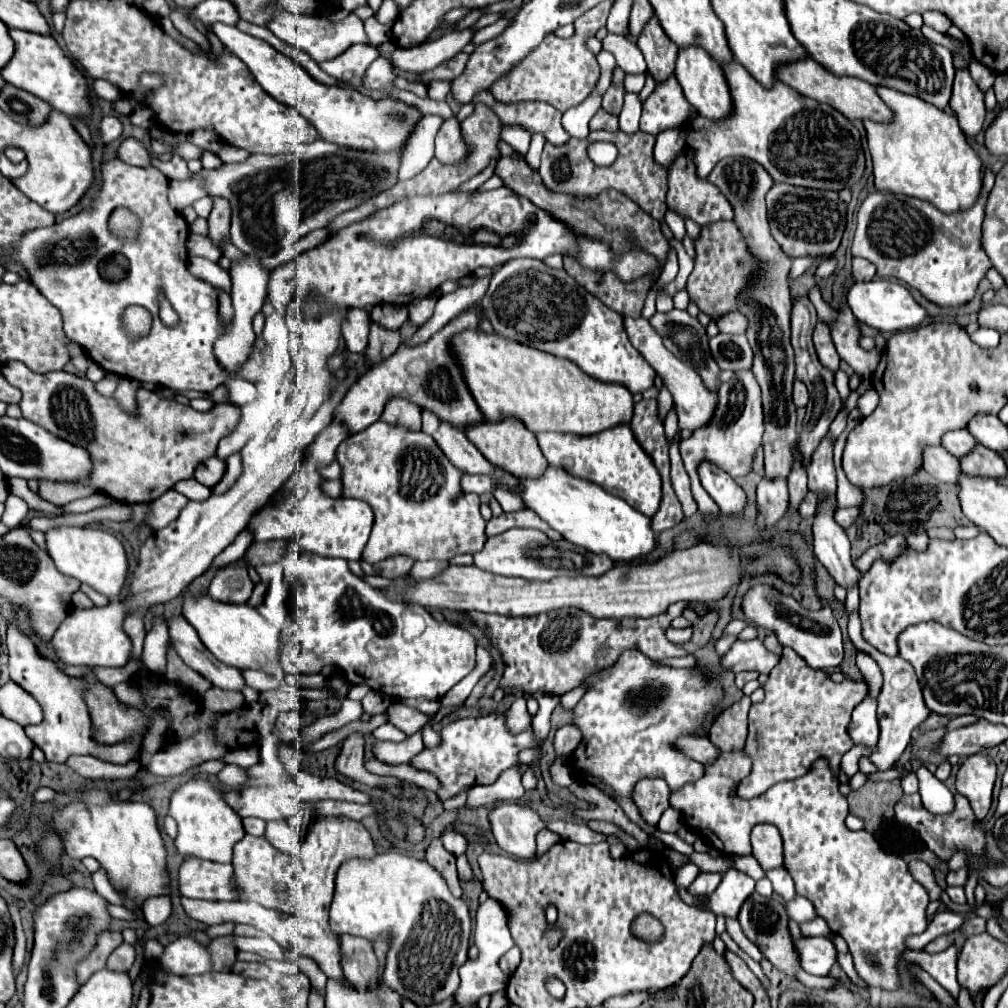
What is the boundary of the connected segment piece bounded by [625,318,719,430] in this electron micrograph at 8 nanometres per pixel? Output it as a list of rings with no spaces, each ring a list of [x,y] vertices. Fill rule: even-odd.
[[[625,318],[625,330],[629,334],[631,344],[643,354],[643,358],[655,368],[655,372],[665,380],[669,392],[673,394],[673,402],[677,408],[677,416],[679,416],[679,428],[685,430],[697,430],[697,428],[705,428],[709,426],[713,412],[717,408],[717,392],[709,390],[703,382],[703,378],[699,376],[697,370],[689,368],[687,364],[683,364],[677,356],[673,356],[665,346],[661,336],[651,328],[651,324],[645,318]]]

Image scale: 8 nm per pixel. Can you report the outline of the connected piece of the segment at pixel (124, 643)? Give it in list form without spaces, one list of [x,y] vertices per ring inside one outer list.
[[[121,598],[115,602],[109,602],[107,606],[93,606],[89,610],[73,610],[59,630],[53,636],[53,646],[57,652],[57,658],[65,664],[89,664],[89,666],[125,666],[133,642],[123,630],[125,614],[129,608],[129,600]]]

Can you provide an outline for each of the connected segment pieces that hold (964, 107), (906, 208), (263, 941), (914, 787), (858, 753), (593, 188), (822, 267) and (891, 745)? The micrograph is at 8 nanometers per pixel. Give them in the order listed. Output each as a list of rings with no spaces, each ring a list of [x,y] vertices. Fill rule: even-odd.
[[[957,68],[953,96],[949,106],[953,108],[961,130],[967,136],[975,136],[985,122],[985,104],[983,104],[983,90],[971,78],[967,68]]]
[[[873,192],[865,198],[857,212],[857,228],[851,254],[873,262],[877,266],[877,276],[893,276],[897,280],[903,280],[939,306],[961,306],[973,298],[979,280],[991,268],[991,260],[981,246],[983,208],[987,200],[985,196],[987,194],[983,192],[981,200],[969,212],[961,212],[961,216],[941,216],[941,212],[937,212],[931,204],[925,204],[923,200],[893,192]]]
[[[235,938],[237,950],[247,950],[247,952],[257,952],[263,958],[273,958],[273,960],[285,960],[283,948],[271,940],[271,938]]]
[[[909,772],[909,774],[901,780],[901,786],[903,786],[903,792],[905,792],[905,794],[915,794],[915,792],[919,792],[919,780],[917,780],[917,776],[915,776],[913,772]]]
[[[853,746],[849,752],[845,752],[843,754],[843,760],[841,760],[841,770],[851,778],[857,770],[859,770],[859,766],[857,766],[857,758],[861,758],[863,754],[869,754],[873,748],[857,748],[857,746]]]
[[[595,130],[589,134],[587,140],[579,138],[569,138],[563,146],[553,146],[545,144],[543,154],[541,154],[541,166],[539,174],[549,190],[559,190],[567,194],[591,194],[597,196],[605,188],[615,188],[627,196],[631,196],[649,216],[655,220],[663,220],[667,212],[665,204],[665,194],[667,194],[667,170],[655,162],[653,158],[653,146],[655,146],[655,136],[645,134],[645,132],[635,132],[635,134],[625,134],[623,130],[617,132],[607,132],[607,130]],[[595,140],[607,140],[613,142],[619,148],[619,156],[611,166],[595,166],[591,158],[587,156],[587,144]]]
[[[830,258],[822,262],[815,271],[815,276],[821,278],[828,278],[837,271],[837,261],[834,258]]]
[[[873,648],[873,652],[869,656],[875,658],[875,662],[879,664],[881,672],[883,672],[883,680],[885,680],[883,688],[881,688],[881,694],[877,698],[877,702],[879,702],[877,716],[879,716],[881,734],[879,734],[879,742],[877,742],[875,750],[871,752],[869,760],[877,766],[879,772],[885,772],[885,770],[895,766],[895,762],[899,760],[899,756],[903,754],[903,750],[907,748],[907,744],[911,740],[913,728],[917,728],[927,718],[929,708],[923,702],[923,694],[921,694],[915,670],[913,670],[913,666],[909,662],[905,662],[899,656],[895,656],[895,658],[885,656],[885,654],[877,652],[875,648]]]

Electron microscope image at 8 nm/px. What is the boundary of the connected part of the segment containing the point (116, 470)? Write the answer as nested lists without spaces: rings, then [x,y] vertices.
[[[7,362],[1,374],[23,392],[19,402],[23,418],[89,450],[95,460],[89,480],[76,483],[39,480],[39,496],[57,506],[85,498],[97,490],[125,504],[149,504],[165,490],[171,490],[177,480],[193,478],[195,468],[215,456],[219,440],[229,436],[241,420],[241,410],[233,404],[215,404],[209,412],[197,412],[175,400],[159,398],[145,388],[139,388],[135,396],[137,414],[129,414],[115,398],[101,396],[89,378],[71,372],[37,374],[23,362]]]

